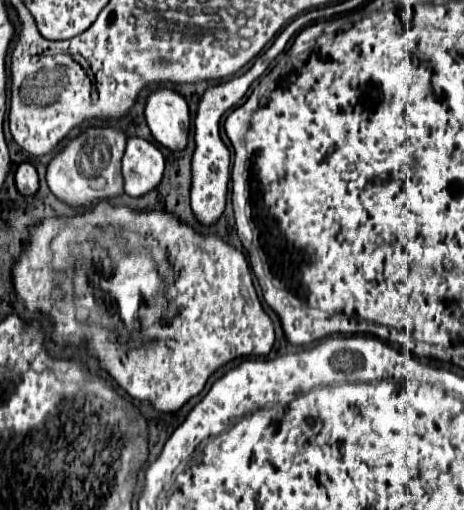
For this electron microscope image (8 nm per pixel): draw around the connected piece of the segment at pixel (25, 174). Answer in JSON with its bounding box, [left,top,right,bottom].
[16,163,38,195]

